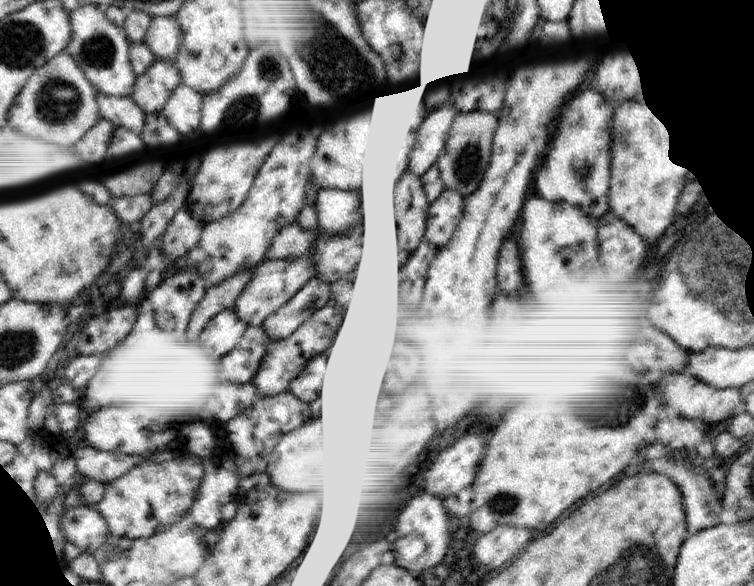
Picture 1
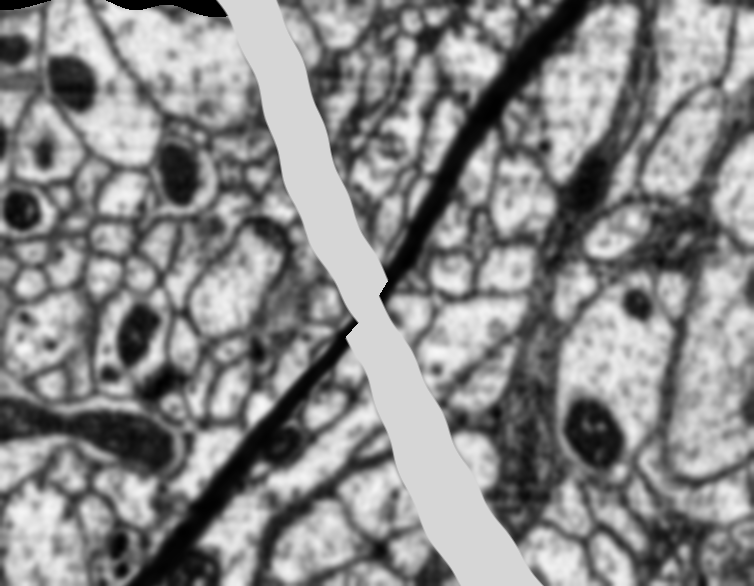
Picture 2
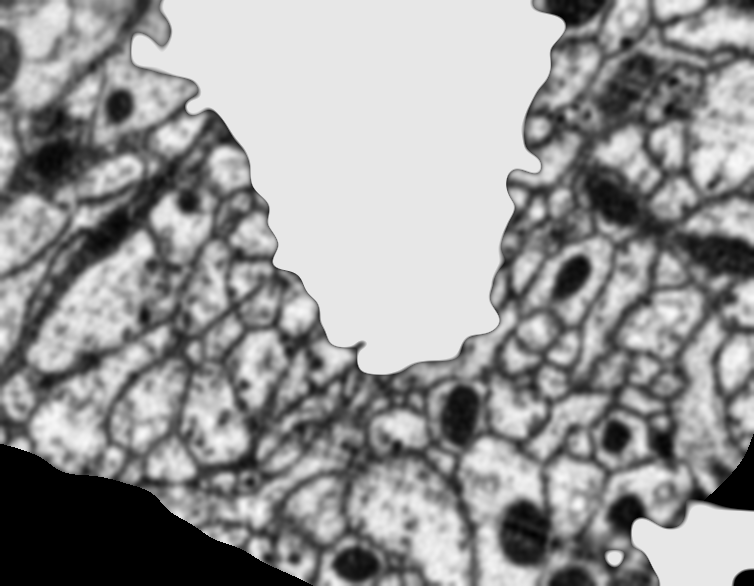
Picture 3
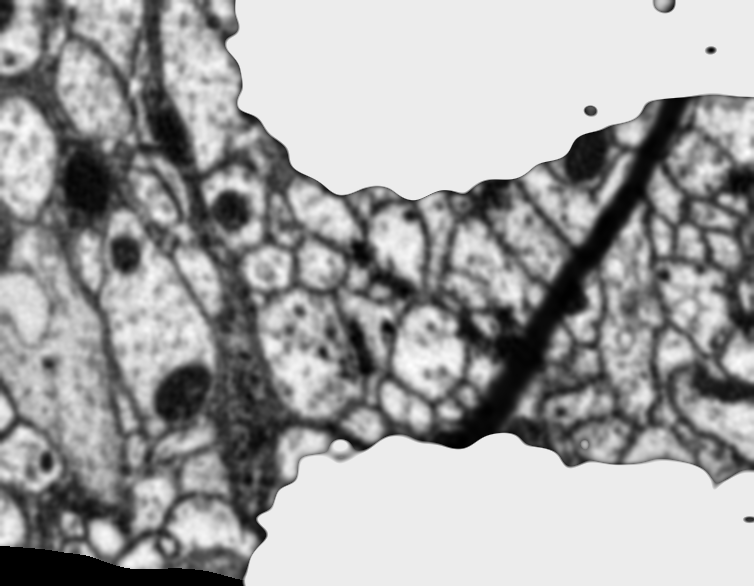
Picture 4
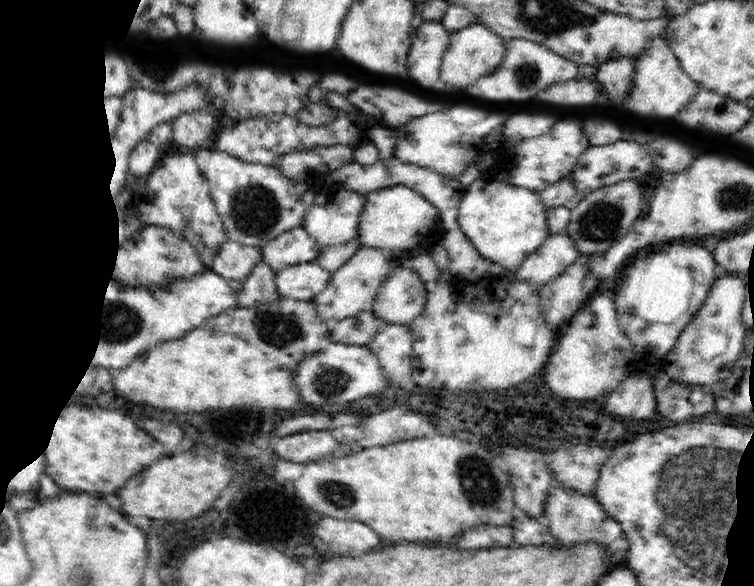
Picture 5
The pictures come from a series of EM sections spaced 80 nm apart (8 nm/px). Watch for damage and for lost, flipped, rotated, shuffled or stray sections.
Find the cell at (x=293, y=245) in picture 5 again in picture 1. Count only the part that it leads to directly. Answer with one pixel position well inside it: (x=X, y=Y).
(x=240, y=364)

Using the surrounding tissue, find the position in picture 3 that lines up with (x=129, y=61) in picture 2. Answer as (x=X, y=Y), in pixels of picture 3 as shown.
(x=467, y=533)

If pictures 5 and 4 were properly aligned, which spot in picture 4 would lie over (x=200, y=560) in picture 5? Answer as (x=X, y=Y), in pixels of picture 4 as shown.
(x=28, y=120)

